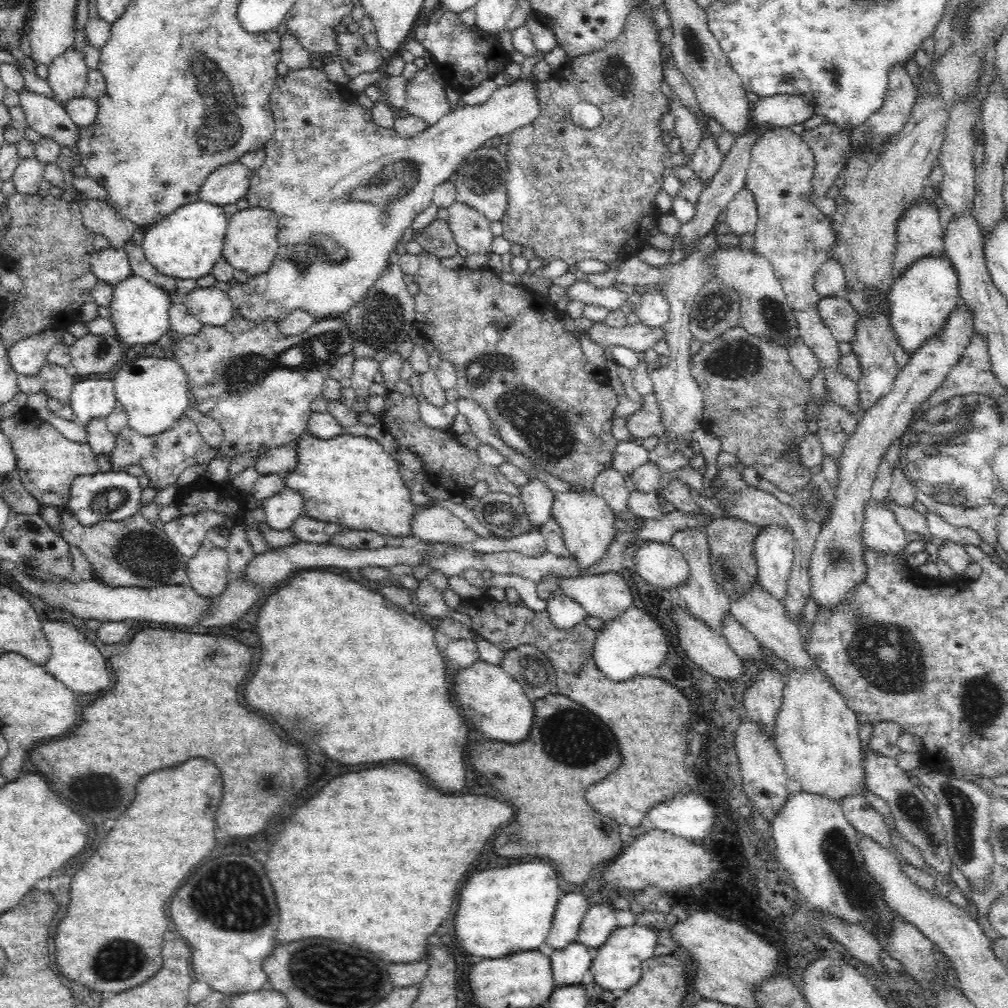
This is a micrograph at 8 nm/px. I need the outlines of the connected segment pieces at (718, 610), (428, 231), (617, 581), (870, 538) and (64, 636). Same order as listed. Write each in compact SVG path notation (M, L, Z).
M682 528L672 534L668 542L674 549L682 553L682 557L688 563L688 579L686 584L678 588L680 596L684 598L688 613L705 622L707 626L713 629L722 627L722 618L730 611L730 598L724 590L718 586L716 579L713 578L712 565L709 560L709 542L705 532L696 528Z
M434 217L428 225L414 232L412 240L422 247L422 251L442 258L456 256L458 245L452 237L448 223L440 218Z
M620 573L560 578L559 591L602 621L620 617L632 606L632 592Z
M868 499L864 507L863 544L878 554L896 555L906 546L906 531L894 513L876 499Z
M43 622L43 633L51 646L51 654L44 662L43 667L60 682L64 682L70 690L88 694L98 692L110 686L110 674L106 670L106 660L98 652L98 648L74 626L66 622Z

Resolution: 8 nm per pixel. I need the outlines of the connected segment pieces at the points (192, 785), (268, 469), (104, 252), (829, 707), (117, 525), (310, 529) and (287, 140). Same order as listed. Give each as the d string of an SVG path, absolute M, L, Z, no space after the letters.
M192 758L192 760L186 760L184 764L180 766L174 766L174 768L166 768L166 770L158 770L158 772L152 772L148 774L136 788L136 800L128 806L128 810L120 816L120 820L116 820L116 826L110 830L110 834L102 840L102 844L98 846L98 850L92 854L92 858L84 864L82 870L78 870L72 878L72 884L70 884L70 906L68 906L68 914L62 918L62 922L58 924L58 930L56 930L54 936L55 944L55 958L58 962L58 968L60 972L74 980L74 982L80 982L96 992L122 992L122 990L128 990L128 988L134 988L142 982L146 982L152 974L156 974L160 968L162 968L162 956L160 956L160 948L162 948L162 936L166 932L166 924L168 924L168 918L164 914L164 906L168 902L168 898L178 890L180 882L196 868L200 866L200 862L208 856L208 852L212 852L214 844L216 844L216 838L214 838L214 814L218 810L218 804L220 804L220 798L222 798L222 778L220 778L220 772L218 772L218 766L204 760L204 758Z
M296 440L275 449L268 449L267 452L260 453L255 464L258 474L270 475L292 472L296 468L297 451Z
M111 246L96 251L91 256L91 269L97 280L106 284L116 285L133 275L126 251Z
M817 665L806 669L797 666L789 668L782 688L782 704L774 718L773 736L775 747L783 760L784 770L790 779L800 784L801 790L816 795L823 795L827 799L842 803L848 796L862 794L865 785L865 769L860 760L860 739L858 739L859 720L856 713L848 708L845 698L839 690L834 688L831 680Z
M54 506L59 516L56 535L68 546L78 547L90 562L98 582L109 587L154 588L162 585L187 582L187 559L168 540L162 529L150 523L142 513L121 521L100 520L99 523L84 527L76 516L69 514L65 507Z
M298 518L292 523L290 531L298 542L328 545L330 539L338 533L343 533L350 528L341 527L334 523L325 523L320 520L310 518Z
M310 67L307 69L292 70L286 76L278 75L272 92L270 93L269 103L275 121L275 132L268 138L262 147L265 158L264 162L252 171L248 190L245 197L248 199L249 206L260 207L273 210L278 216L278 232L276 254L272 258L268 270L264 274L249 276L243 283L236 283L227 290L227 295L232 301L235 313L246 318L248 321L284 321L293 309L303 309L304 312L311 313L317 320L337 319L346 316L348 311L367 295L368 289L378 280L380 274L388 264L388 258L392 250L396 247L406 226L410 226L418 214L423 214L424 210L433 203L434 189L448 180L448 177L457 170L460 162L468 152L480 148L480 144L488 138L502 136L512 133L518 128L531 124L536 120L540 112L539 101L537 100L537 84L539 81L531 71L526 78L518 78L514 83L500 87L495 90L490 98L482 105L466 105L451 110L447 115L434 125L430 125L427 130L420 132L416 136L404 138L400 136L394 128L381 128L374 123L371 109L361 106L358 101L358 94L348 89L344 84L336 84L330 81L321 69Z

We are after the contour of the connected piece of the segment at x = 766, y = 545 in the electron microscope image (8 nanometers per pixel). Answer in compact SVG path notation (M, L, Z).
M777 524L762 527L755 539L753 553L758 583L781 603L787 595L794 545L792 534Z

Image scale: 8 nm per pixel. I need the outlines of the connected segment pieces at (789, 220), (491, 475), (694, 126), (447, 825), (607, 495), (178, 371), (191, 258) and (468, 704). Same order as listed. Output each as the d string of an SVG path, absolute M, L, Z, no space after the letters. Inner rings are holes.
M774 127L754 140L751 160L745 187L756 199L759 216L752 232L752 249L767 258L774 267L776 278L797 321L799 336L824 368L825 388L829 391L830 402L860 417L864 412L858 405L857 382L839 372L841 353L838 342L819 316L821 296L814 288L816 270L827 261L836 242L831 219L822 214L814 203L806 200L810 194L815 156L803 137L793 134L788 127Z
M392 391L386 397L385 411L379 416L380 423L402 449L408 449L422 460L426 473L446 491L470 489L477 482L485 482L488 492L505 492L518 496L519 488L508 481L498 467L483 464L476 450L462 445L452 431L430 428L424 424L418 413L419 403L414 395L404 396L400 392Z
M676 96L669 104L669 110L674 117L676 136L680 139L680 152L686 155L686 160L684 161L686 161L687 166L690 166L691 158L698 148L703 130L708 127L707 122L703 121L703 116L693 113Z
M392 764L386 768L372 768L372 770L362 770L362 772L350 772L344 776L332 778L312 800L308 800L304 806L294 810L290 816L288 824L284 826L282 834L276 840L276 846L270 848L268 860L264 862L264 870L268 878L272 880L272 888L276 894L278 910L280 910L280 924L276 938L280 942L294 942L298 938L332 938L340 940L344 944L354 944L360 950L368 950L376 954L382 960L388 962L416 962L426 956L426 940L430 934L436 932L436 928L442 924L442 920L448 918L452 910L452 902L456 896L456 888L460 886L460 880L464 878L464 872L468 866L474 862L482 846L488 842L488 838L508 820L512 818L512 808L504 802L498 802L496 798L488 796L442 796L438 790L434 790L428 780L418 774L416 770L402 766L402 764Z
M614 468L597 474L592 492L602 497L614 513L628 511L631 490L626 487L625 475Z
M138 358L124 364L112 382L117 402L126 409L128 426L142 436L154 436L172 428L190 401L187 373L174 359Z
M203 200L185 204L174 212L167 214L160 222L153 223L143 229L144 238L140 245L148 262L169 277L182 278L182 280L198 280L211 274L213 266L218 262L223 250L224 236L227 234L229 215L224 213L221 206L207 203Z
M478 658L474 664L468 664L455 672L454 679L452 698L458 703L461 715L471 726L500 743L516 744L526 738L535 715L532 701L526 696L520 683L500 665L488 664Z

